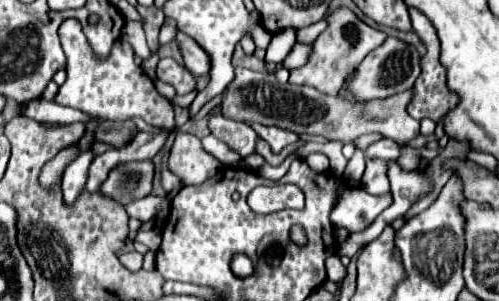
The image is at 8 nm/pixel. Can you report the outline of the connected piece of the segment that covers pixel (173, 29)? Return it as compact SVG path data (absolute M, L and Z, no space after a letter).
M165 19L163 27L161 27L161 35L159 35L159 43L165 45L169 41L175 39L175 33L177 33L177 25L173 23L173 19Z

